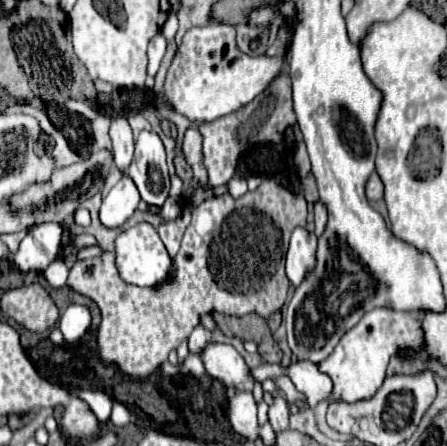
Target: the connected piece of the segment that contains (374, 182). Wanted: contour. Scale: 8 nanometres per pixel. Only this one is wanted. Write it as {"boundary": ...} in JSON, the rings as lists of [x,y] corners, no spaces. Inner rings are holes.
{"boundary":[[[373,172],[371,178],[367,180],[365,194],[367,194],[367,200],[381,200],[383,198],[383,184],[381,184],[377,172]]]}

